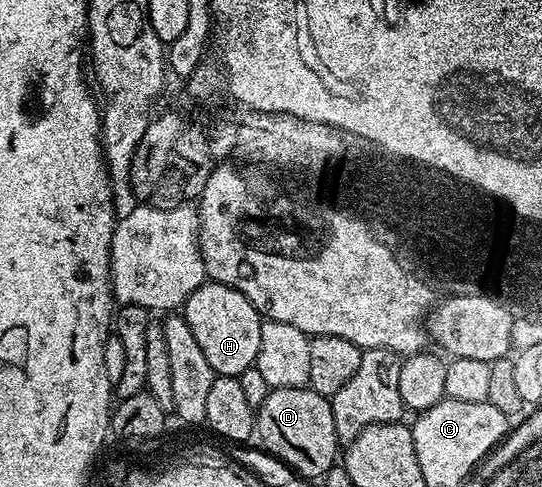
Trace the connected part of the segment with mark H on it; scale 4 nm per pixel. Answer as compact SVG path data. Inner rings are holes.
M209 280L188 296L182 306L182 316L190 331L194 331L194 339L198 339L198 347L202 347L202 355L206 355L213 374L240 378L242 371L255 366L258 343L262 339L262 318L244 293Z

